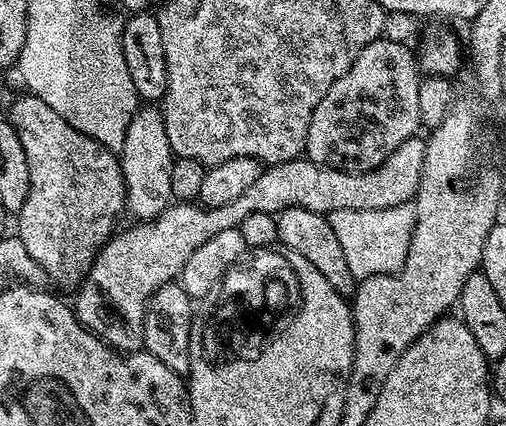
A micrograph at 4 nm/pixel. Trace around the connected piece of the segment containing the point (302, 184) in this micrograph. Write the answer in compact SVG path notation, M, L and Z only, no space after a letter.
M417 136L406 140L384 162L379 162L370 170L335 170L329 166L319 166L308 161L307 157L296 157L286 163L269 165L261 169L258 180L242 192L242 196L230 200L230 204L206 206L196 202L176 202L169 204L156 218L137 221L136 226L129 230L121 229L113 233L112 237L100 247L99 254L92 261L88 275L75 291L74 313L91 334L96 334L103 342L108 343L114 350L121 352L136 352L144 345L144 317L148 311L148 301L158 288L167 282L179 279L186 260L197 248L202 248L210 236L218 232L235 230L240 227L242 220L254 212L266 212L277 215L286 208L306 208L322 215L338 212L342 208L358 208L362 212L370 212L374 208L394 208L398 204L412 202L418 192L418 184L424 167L424 148L426 142Z

